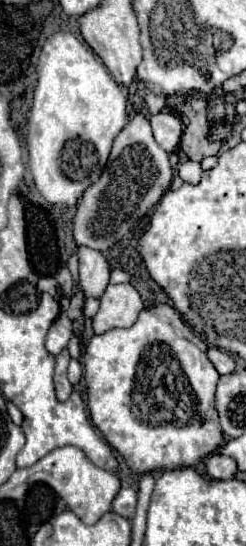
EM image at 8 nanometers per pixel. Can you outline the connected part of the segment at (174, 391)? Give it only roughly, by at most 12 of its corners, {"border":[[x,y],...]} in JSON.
{"border":[[171,305],[93,335],[91,421],[133,473],[223,445],[219,373]]}

